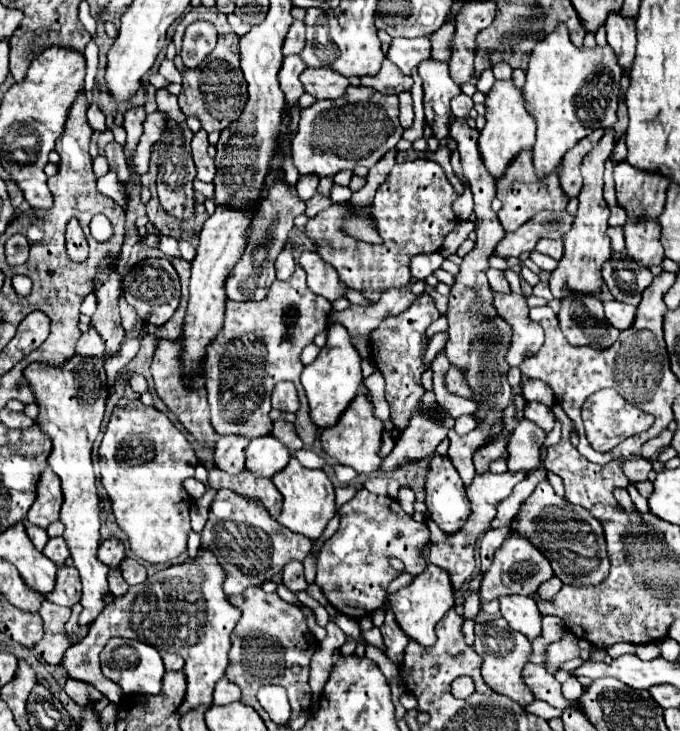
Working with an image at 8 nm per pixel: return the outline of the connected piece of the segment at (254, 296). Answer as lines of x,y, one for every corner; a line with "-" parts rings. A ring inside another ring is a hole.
281,175
279,181
269,189
269,197
263,201
263,207
261,207
257,219
253,221
253,231
251,231
251,239
245,249
245,255
235,265
235,269
231,271
231,275
225,283
229,299
233,299
233,301
261,301
261,299
265,299
267,289
275,281
273,263
275,263
277,255
281,253
289,231
293,229
293,219
297,215
301,215
303,211
305,211
305,203
297,197
295,189
285,185
283,175

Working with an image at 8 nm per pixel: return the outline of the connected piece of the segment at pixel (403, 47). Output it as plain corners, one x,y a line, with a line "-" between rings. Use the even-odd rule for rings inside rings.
427,37
417,39
393,39
389,43
387,57
405,73
409,75
415,65
431,57
431,43

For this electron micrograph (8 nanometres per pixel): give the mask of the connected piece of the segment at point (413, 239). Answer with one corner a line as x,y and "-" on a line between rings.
415,159
397,163
387,181
377,189
373,201
373,217
383,239
381,245
353,241
341,231
347,205
331,205
307,223
307,237
317,243
317,253
331,263
341,281
357,291
365,289
391,289
409,283
409,263
417,253
435,253
441,249
443,239
457,225
451,209
457,199
451,183
441,165
431,159

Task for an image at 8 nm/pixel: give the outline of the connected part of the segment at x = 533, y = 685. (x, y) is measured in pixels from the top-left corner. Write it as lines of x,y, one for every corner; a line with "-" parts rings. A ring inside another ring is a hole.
527,663
523,667
523,681
531,689
535,699
547,701
551,707
557,707
561,711
565,711
565,707
569,707
569,703
561,695
561,685
555,681
555,677
543,665

